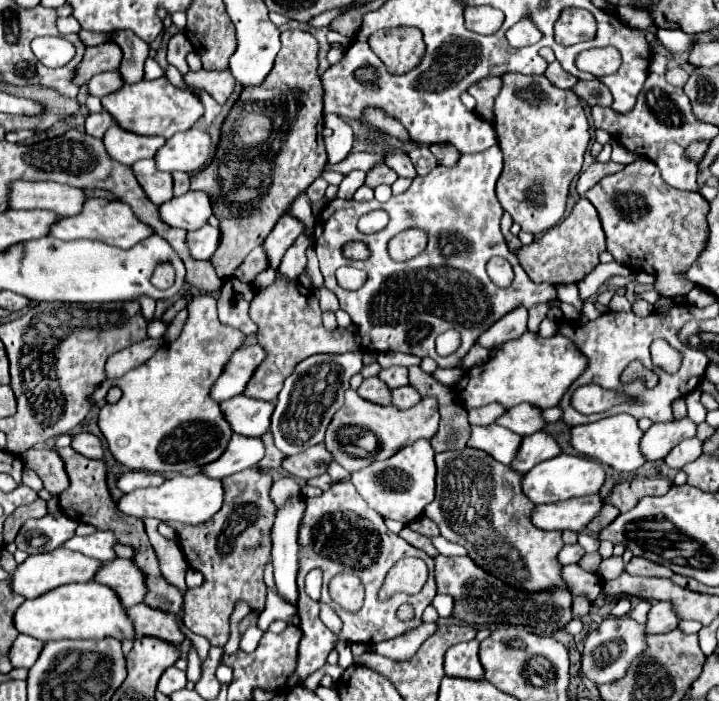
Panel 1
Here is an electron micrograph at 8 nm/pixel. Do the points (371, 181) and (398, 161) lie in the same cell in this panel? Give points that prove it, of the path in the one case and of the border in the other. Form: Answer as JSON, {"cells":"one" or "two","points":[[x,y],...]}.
{"cells":"two","points":[[385,162],[392,170],[394,170],[394,172],[396,172],[396,174],[398,174],[399,177]]}

